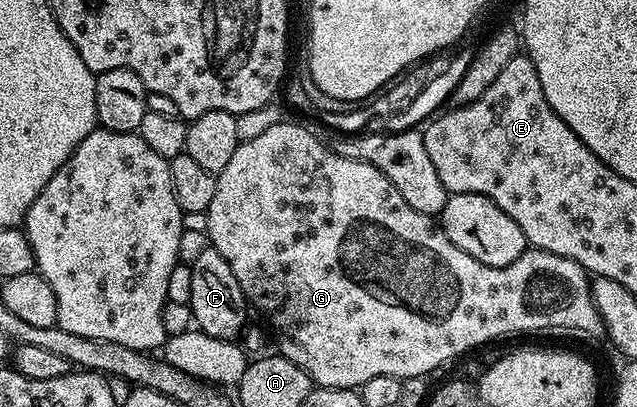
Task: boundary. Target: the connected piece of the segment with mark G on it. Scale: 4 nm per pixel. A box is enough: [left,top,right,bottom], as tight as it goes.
[204,122,603,390]

